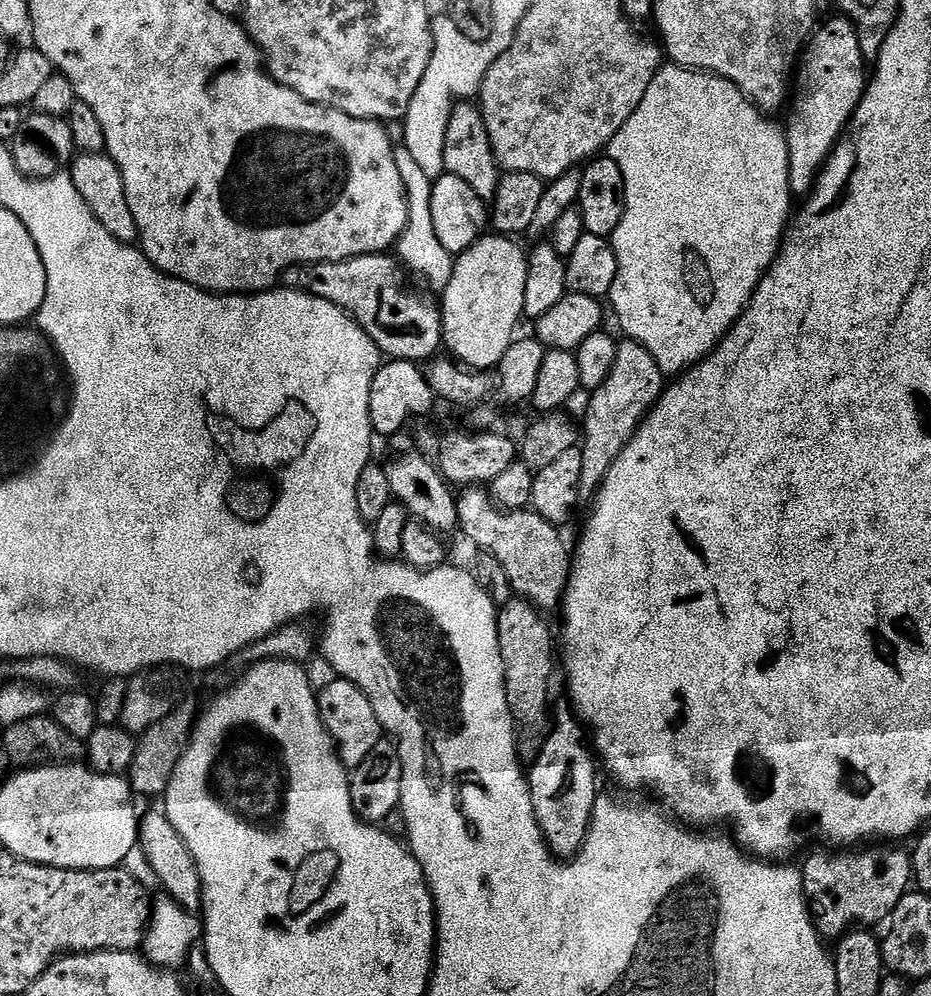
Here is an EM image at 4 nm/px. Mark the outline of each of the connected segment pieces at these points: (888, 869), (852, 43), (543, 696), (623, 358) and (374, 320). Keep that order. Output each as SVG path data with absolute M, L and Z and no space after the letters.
M880 846L869 852L864 850L820 850L813 856L808 856L802 863L804 877L804 897L808 899L808 912L812 921L816 923L821 937L828 942L839 941L840 937L860 926L876 926L889 919L892 911L907 896L910 885L913 883L912 858L907 851L903 852L900 846Z
M835 19L825 24L823 21L813 31L799 57L798 71L794 76L794 95L790 100L792 113L786 123L786 135L790 154L788 184L796 198L807 197L811 192L821 168L852 120L858 102L864 97L866 61L858 46L858 34L848 20Z
M514 598L509 604L503 605L497 611L496 625L498 626L498 650L502 654L502 670L504 671L504 685L506 686L506 702L510 706L510 714L512 715L512 722L516 725L516 751L524 762L531 762L535 760L537 754L542 750L542 746L546 742L548 733L550 731L550 712L548 716L548 687L552 684L552 628L544 621L545 613L529 604L528 601L519 598Z
M621 339L610 378L606 378L604 385L587 397L588 409L584 412L582 443L579 445L582 450L581 497L591 497L600 489L610 466L614 466L618 454L622 454L648 412L659 402L665 387L666 373L658 366L658 362L654 362L654 354L650 354L650 350L638 342Z
M377 254L374 256L355 256L342 262L318 262L317 264L295 264L282 273L283 287L295 292L305 292L314 298L322 298L342 311L348 313L353 320L370 334L385 357L393 360L411 360L413 362L428 362L441 351L444 331L440 317L439 303L420 292L408 288L404 281L406 272L391 255Z

